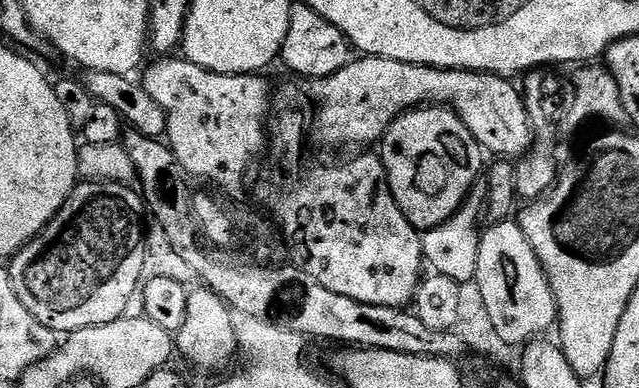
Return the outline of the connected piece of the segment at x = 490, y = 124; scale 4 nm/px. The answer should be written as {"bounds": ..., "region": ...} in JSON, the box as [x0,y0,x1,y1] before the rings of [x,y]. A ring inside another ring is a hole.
{"bounds":[314,55,533,159],"region":[[[363,55],[358,59],[314,82],[315,129],[325,144],[348,141],[359,145],[355,147],[370,146],[367,144],[378,142],[400,113],[420,103],[438,103],[459,114],[488,154],[519,159],[532,148],[533,130],[522,92],[516,86],[514,89],[506,76],[476,73],[474,69],[432,69],[429,65],[410,65],[384,57]]]}

